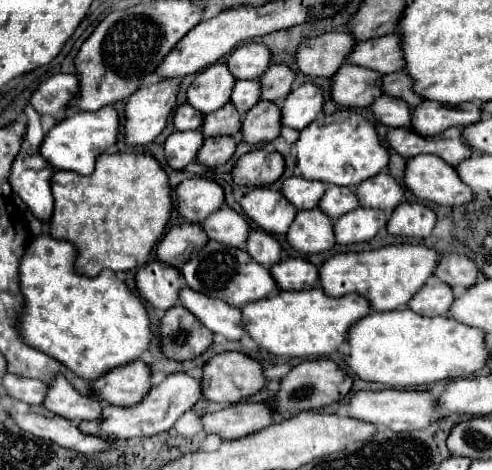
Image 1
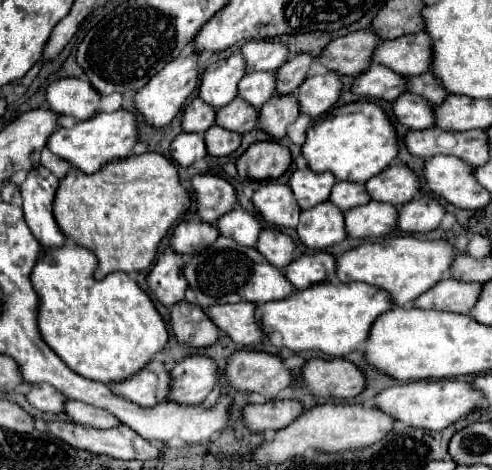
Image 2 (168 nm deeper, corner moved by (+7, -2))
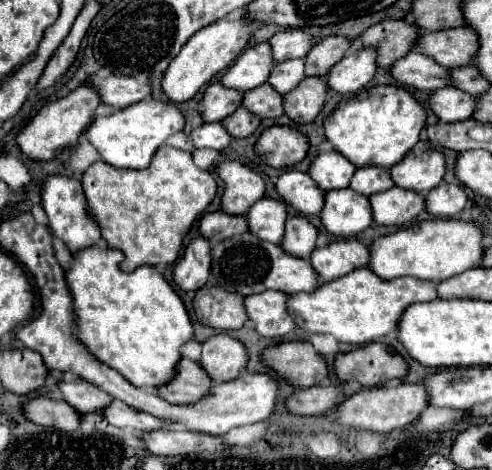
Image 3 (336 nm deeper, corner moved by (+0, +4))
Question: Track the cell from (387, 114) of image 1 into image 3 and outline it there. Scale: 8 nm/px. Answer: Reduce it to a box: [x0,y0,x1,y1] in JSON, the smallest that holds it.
[428,86,476,122]

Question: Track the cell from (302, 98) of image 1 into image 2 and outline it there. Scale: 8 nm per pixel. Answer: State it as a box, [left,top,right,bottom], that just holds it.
[297,72,343,116]

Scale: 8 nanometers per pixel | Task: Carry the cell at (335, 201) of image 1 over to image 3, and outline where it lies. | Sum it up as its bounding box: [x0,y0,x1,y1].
[350,168,394,196]

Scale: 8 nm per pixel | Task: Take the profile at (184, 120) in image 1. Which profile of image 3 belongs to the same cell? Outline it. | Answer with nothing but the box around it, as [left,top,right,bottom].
[202,82,242,122]

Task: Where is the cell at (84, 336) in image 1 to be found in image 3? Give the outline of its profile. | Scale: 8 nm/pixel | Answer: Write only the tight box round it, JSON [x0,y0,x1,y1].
[64,246,194,388]

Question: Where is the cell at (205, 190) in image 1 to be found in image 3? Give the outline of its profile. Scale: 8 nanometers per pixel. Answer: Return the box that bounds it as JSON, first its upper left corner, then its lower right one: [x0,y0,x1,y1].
[216,162,264,216]

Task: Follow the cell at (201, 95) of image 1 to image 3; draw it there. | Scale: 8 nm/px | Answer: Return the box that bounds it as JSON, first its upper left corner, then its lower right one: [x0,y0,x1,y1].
[220,42,274,92]

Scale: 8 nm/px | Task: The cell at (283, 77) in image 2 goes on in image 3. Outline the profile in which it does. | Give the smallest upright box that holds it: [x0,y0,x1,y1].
[304,36,350,76]

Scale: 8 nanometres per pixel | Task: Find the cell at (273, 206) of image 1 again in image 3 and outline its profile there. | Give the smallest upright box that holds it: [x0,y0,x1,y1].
[276,172,324,216]

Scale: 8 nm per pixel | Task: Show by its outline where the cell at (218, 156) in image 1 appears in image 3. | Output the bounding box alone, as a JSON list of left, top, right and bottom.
[222,108,260,138]

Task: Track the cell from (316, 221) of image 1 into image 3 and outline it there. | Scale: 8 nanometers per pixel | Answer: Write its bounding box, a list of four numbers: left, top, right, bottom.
[320,188,372,238]

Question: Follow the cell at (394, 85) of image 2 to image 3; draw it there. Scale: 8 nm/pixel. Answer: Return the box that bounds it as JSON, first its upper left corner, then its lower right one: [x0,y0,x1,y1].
[390,50,450,92]

